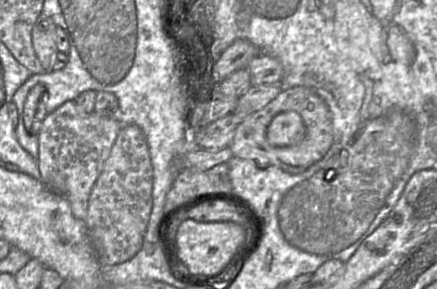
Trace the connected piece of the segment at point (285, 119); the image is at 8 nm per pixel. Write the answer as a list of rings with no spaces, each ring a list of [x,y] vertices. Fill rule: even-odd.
[[[283,111],[276,115],[267,128],[267,139],[277,147],[299,144],[305,137],[306,128],[302,117],[296,111]]]

